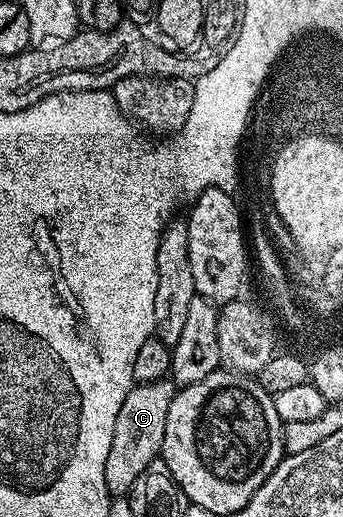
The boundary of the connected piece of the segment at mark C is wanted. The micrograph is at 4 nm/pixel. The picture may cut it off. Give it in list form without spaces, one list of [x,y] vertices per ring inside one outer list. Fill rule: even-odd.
[[[172,378],[157,379],[153,383],[137,383],[127,393],[127,401],[115,417],[115,433],[111,437],[111,449],[107,453],[105,480],[110,496],[125,497],[132,491],[141,474],[158,462],[163,433],[167,433],[167,409],[177,396],[178,386]]]

